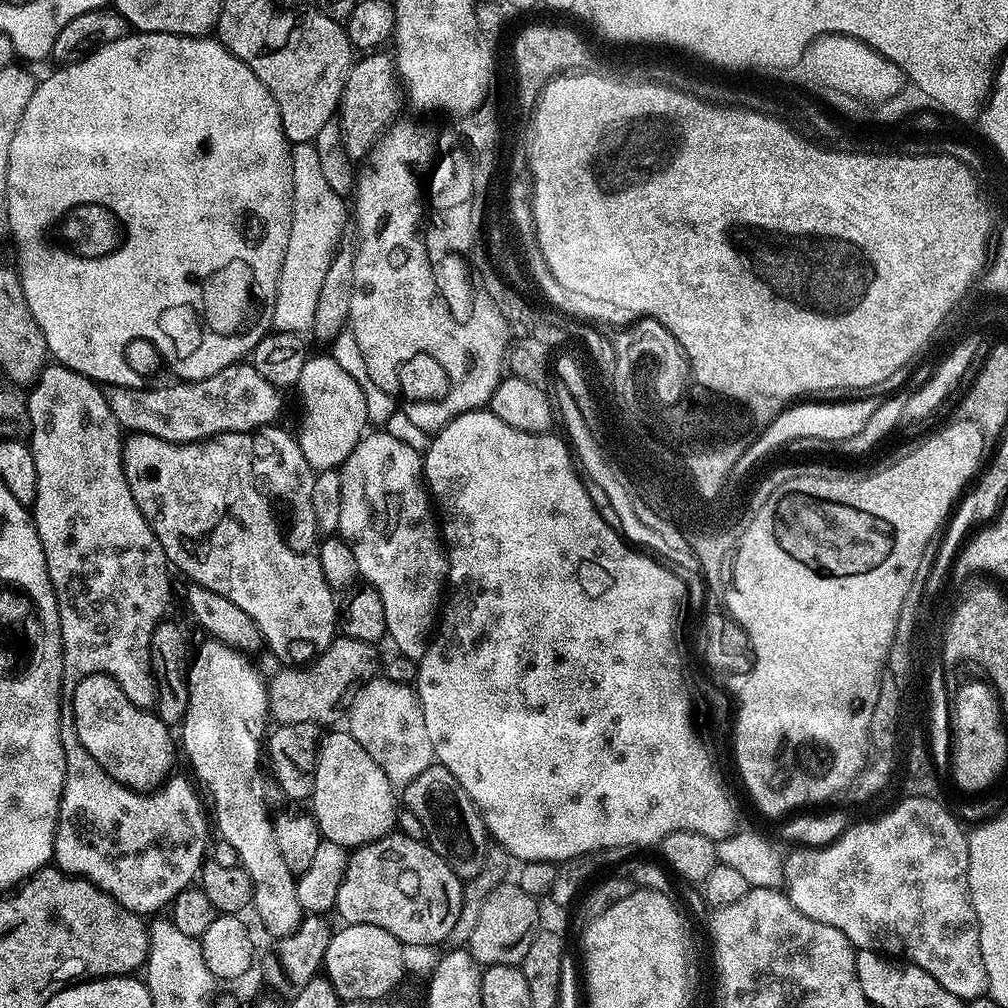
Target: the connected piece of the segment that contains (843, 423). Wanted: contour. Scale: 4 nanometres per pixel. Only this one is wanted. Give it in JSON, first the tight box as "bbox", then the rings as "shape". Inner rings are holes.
{"bbox":[743,394,881,462],"shape":[[[870,394],[868,398],[862,400],[854,400],[852,402],[814,402],[815,400],[808,400],[805,402],[798,402],[790,407],[787,407],[782,414],[778,416],[743,454],[745,462],[748,460],[763,461],[774,448],[786,446],[790,440],[794,438],[805,438],[811,436],[813,438],[820,438],[826,444],[841,443],[846,440],[858,430],[862,430],[872,412],[876,411],[881,399]]]}

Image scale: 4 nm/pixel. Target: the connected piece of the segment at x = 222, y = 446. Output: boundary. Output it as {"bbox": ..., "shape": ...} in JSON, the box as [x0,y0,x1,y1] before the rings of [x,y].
{"bbox":[122,426,338,666],"shape":[[[265,426],[253,433],[224,432],[220,436],[209,436],[207,440],[198,440],[195,444],[175,444],[166,442],[162,438],[154,438],[145,432],[133,432],[123,441],[122,459],[130,494],[134,494],[134,502],[138,502],[138,510],[142,510],[150,530],[154,530],[162,550],[168,555],[169,565],[175,571],[177,568],[178,571],[185,572],[191,583],[201,584],[206,590],[214,590],[214,594],[222,594],[222,598],[230,598],[234,606],[239,606],[243,612],[250,614],[250,618],[258,626],[266,648],[269,648],[281,660],[281,665],[301,666],[315,660],[332,644],[338,632],[338,600],[332,587],[326,582],[326,578],[322,578],[314,499],[317,495],[314,490],[317,473],[306,462],[295,435],[291,431],[283,432],[282,429],[276,427]]]}

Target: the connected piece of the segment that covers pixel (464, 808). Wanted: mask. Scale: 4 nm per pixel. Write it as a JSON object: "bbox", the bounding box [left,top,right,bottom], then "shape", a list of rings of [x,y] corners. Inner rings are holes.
{"bbox":[402,762,490,882],"shape":[[[433,762],[418,778],[403,785],[402,804],[413,812],[422,822],[426,843],[456,871],[461,881],[467,882],[482,870],[486,854],[490,847],[488,829],[484,826],[484,817],[476,803],[462,790],[458,778],[450,774],[439,762]]]}

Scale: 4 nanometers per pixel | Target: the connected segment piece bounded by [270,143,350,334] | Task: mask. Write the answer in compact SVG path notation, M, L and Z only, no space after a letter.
M315 143L310 144L294 144L291 145L292 150L292 169L298 170L294 174L294 178L298 178L298 200L292 200L292 202L298 202L298 204L292 204L292 206L298 206L298 208L292 208L292 221L290 222L290 242L286 242L286 250L284 251L284 257L282 258L282 270L280 271L280 277L278 278L278 286L276 287L276 297L274 298L274 306L270 309L270 316L272 316L271 327L278 332L294 332L297 334L304 334L311 329L312 323L314 322L314 309L318 303L318 293L322 287L322 281L326 275L326 270L330 267L332 257L336 255L336 249L340 247L342 241L345 239L344 236L344 223L349 223L350 212L344 209L346 204L345 197L334 194L334 190L330 190L330 185L327 184L325 176L322 174L322 162L318 158L318 150L316 149Z

